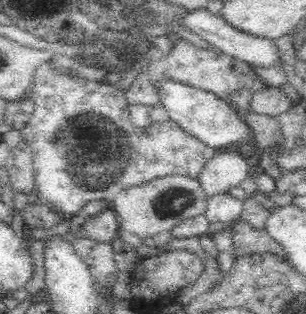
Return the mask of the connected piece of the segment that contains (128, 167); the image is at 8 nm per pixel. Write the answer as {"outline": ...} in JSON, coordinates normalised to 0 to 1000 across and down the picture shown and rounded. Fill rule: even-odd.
{"outline":[[[167,197],[124,217],[111,274],[92,293],[118,347],[95,389],[65,414],[72,446],[108,478],[105,545],[114,570],[114,637],[167,656],[219,691],[261,682],[261,669],[297,637],[346,637],[363,646],[386,615],[431,592],[454,592],[503,567],[588,554],[644,567],[706,475],[667,459],[552,379],[497,392],[480,411],[444,408],[425,385],[418,331],[402,296],[376,274],[330,261],[265,261],[248,248],[199,248],[173,236]]]}

